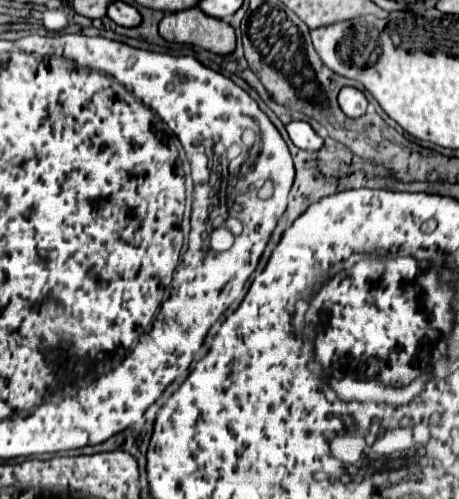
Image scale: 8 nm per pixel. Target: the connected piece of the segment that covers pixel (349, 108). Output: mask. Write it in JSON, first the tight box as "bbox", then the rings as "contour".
{"bbox":[339,87,367,117],"contour":[[[343,87],[339,93],[339,105],[347,117],[361,117],[367,109],[367,99],[357,87]]]}

